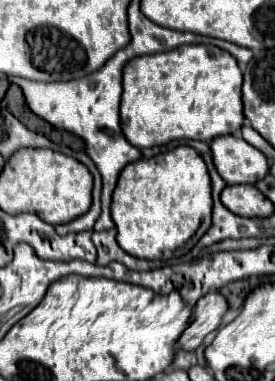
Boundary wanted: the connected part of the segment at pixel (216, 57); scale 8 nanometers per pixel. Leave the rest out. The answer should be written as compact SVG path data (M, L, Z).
M180 45L172 51L134 57L122 71L122 103L120 103L120 127L124 137L138 149L164 145L172 139L200 139L212 141L220 135L240 131L242 115L242 71L236 59L214 45Z

